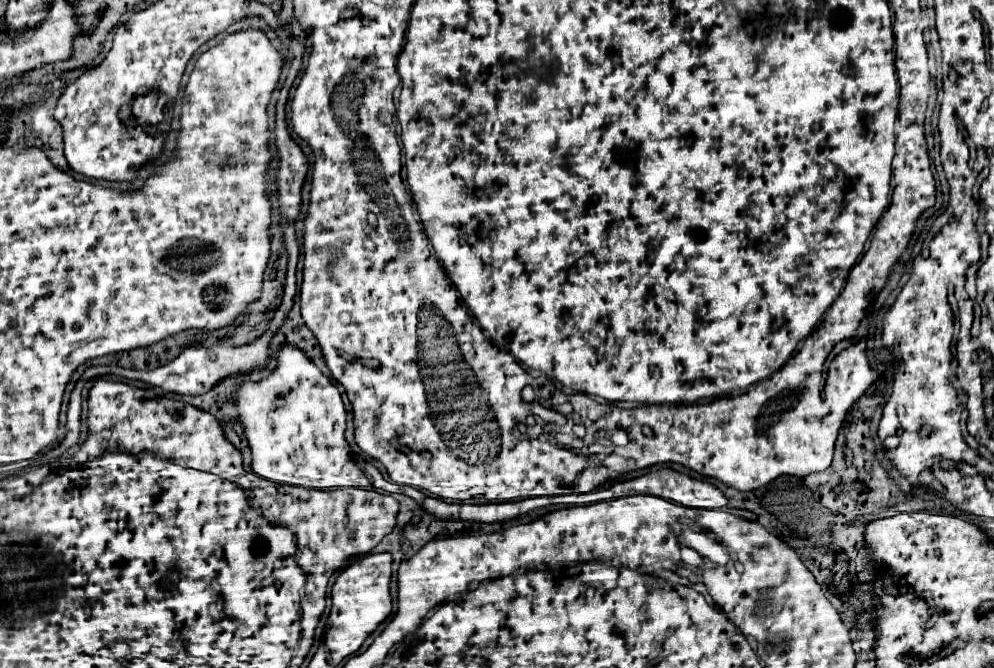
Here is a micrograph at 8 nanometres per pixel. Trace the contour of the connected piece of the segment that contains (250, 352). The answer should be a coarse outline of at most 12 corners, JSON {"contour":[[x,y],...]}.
{"contour":[[288,299],[256,341],[190,345],[152,371],[106,367],[180,395],[202,395],[220,379],[262,367]]}

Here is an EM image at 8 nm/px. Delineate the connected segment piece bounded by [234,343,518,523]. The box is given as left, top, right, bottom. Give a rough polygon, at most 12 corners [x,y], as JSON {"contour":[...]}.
{"contour":[[302,349],[242,381],[252,473],[318,491],[402,493],[438,519],[502,523],[504,505],[446,503],[356,461],[340,391]]}

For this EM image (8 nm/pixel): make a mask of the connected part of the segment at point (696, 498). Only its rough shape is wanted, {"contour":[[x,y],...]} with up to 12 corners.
{"contour":[[668,467],[584,495],[584,505],[656,495],[692,509],[728,499],[702,479]]}

